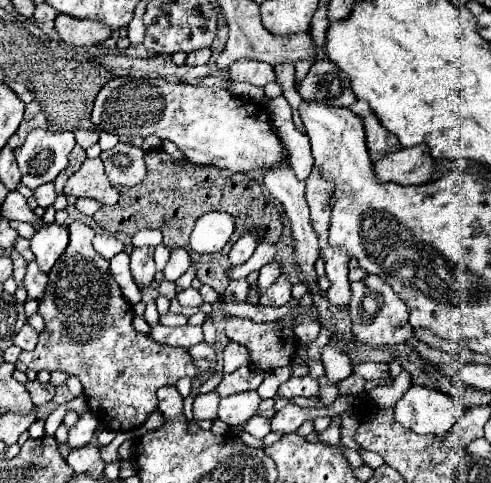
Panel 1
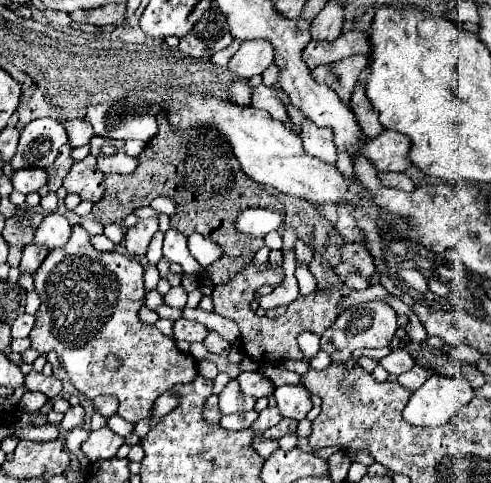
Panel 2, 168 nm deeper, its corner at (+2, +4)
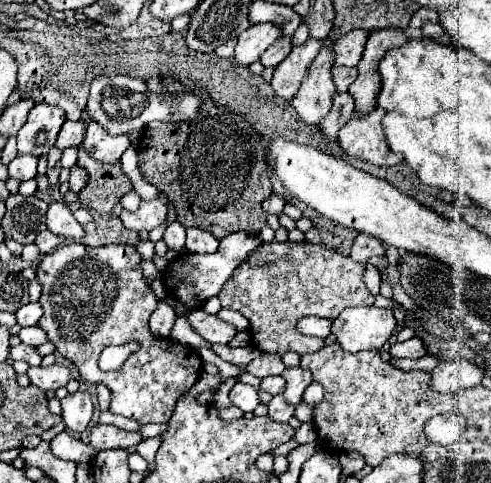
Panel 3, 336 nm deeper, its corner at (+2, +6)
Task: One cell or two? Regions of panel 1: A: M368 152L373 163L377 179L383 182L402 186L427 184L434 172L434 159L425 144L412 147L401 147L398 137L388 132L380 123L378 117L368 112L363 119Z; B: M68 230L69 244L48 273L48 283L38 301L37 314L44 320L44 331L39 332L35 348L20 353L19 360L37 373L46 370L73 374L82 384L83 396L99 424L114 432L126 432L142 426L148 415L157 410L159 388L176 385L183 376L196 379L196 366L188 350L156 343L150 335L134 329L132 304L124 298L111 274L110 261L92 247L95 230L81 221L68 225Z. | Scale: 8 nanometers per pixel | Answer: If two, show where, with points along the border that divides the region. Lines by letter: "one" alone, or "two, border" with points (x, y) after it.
A: two, border (401, 147), (388, 151), (373, 163)
B: one

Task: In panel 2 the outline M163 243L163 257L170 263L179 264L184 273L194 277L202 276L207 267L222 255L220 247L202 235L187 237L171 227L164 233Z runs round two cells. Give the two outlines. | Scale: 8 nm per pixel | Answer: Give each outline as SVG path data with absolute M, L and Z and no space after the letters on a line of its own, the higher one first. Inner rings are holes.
M170 227L170 230L164 233L163 241L163 257L170 263L176 263L183 268L184 273L194 277L200 277L204 273L205 268L198 264L197 260L190 255L187 246L187 236L184 236L178 230Z
M191 234L187 237L187 246L189 248L190 255L197 260L198 264L201 264L207 269L210 264L219 260L222 252L218 245L214 245L214 242L203 238L199 234Z

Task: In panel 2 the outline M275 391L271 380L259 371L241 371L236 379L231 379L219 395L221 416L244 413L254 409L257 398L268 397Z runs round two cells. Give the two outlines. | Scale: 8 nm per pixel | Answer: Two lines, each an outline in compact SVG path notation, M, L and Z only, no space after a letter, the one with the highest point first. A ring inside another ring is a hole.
M260 370L254 372L241 371L235 382L238 383L242 393L254 397L254 399L268 397L275 391L274 384Z
M231 379L230 383L221 390L217 397L219 398L221 416L253 410L257 402L257 399L254 399L254 397L241 392L235 379Z

